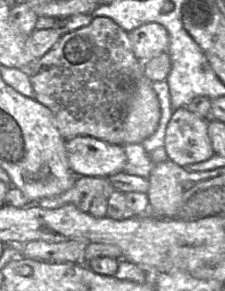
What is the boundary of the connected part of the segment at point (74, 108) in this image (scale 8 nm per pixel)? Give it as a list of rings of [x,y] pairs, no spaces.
[[[94,17],[92,22],[63,35],[41,58],[33,62],[28,72],[35,99],[51,110],[55,125],[63,139],[91,136],[110,144],[123,143],[123,120],[133,93],[134,83],[143,74],[144,62],[133,53],[128,32],[111,18]]]

